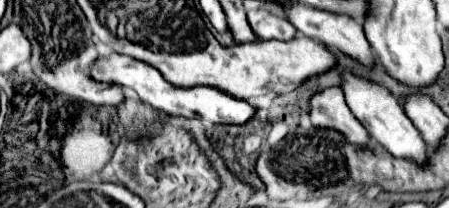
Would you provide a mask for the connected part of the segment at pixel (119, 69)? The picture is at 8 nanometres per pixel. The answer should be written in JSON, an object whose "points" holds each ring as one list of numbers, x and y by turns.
{"points":[[110,53,104,57,98,57,92,67,90,67,90,77,94,81,104,81,104,83,114,83,114,85,122,85,122,87,130,87,138,93,138,97,166,113,166,115,184,115,184,117,198,117,198,119,208,119,212,123,224,123,224,125,244,125,246,121,250,121,256,113,254,107,250,107,248,103,234,99,214,87,194,87,194,89,178,89,174,85,170,85,154,67,142,63,142,61,134,61,132,57,126,55,118,55,118,53]]}

